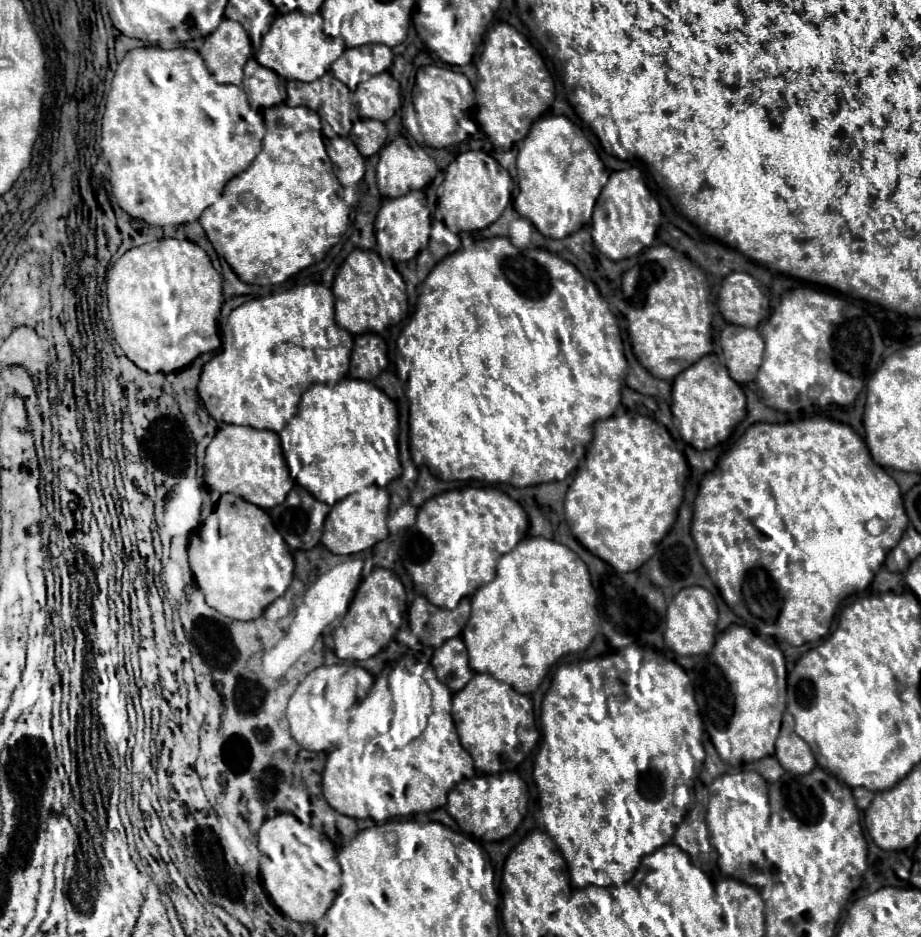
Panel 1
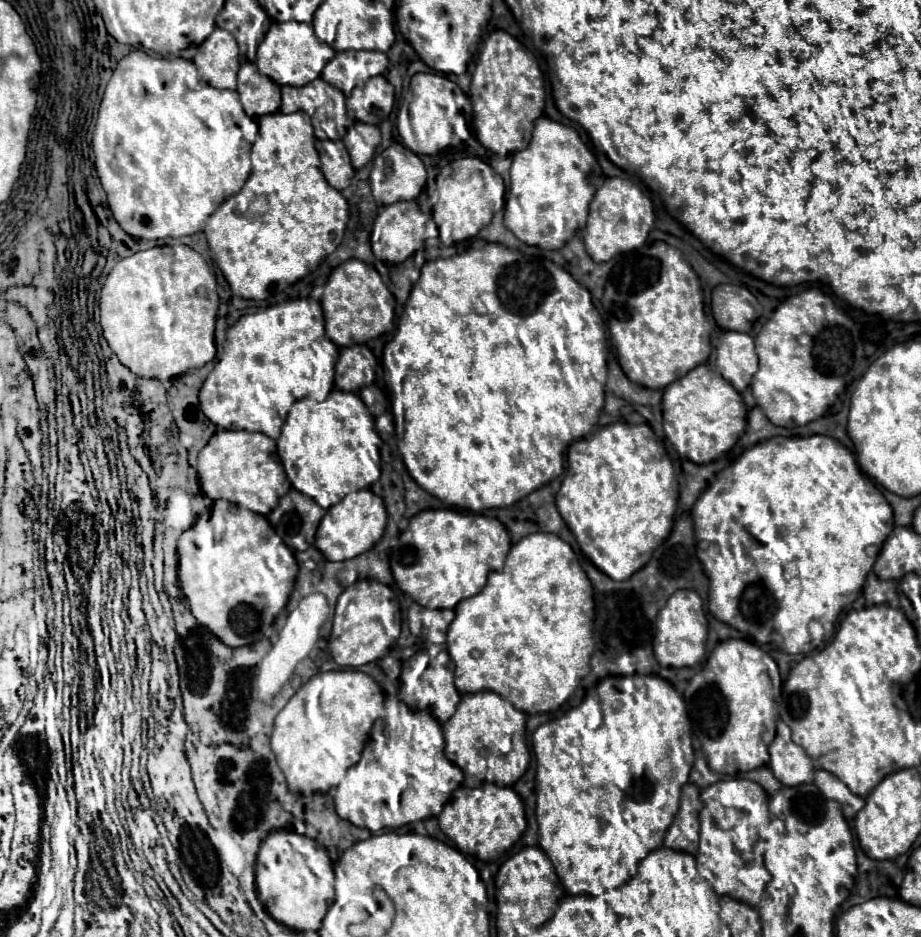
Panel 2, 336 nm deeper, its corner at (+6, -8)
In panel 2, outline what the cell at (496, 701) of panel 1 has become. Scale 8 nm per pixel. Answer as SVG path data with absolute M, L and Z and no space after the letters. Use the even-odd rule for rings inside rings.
M494 692L464 694L450 722L442 724L446 740L446 758L464 772L463 785L482 782L512 786L528 768L530 750L526 746L526 714L516 710L506 698Z

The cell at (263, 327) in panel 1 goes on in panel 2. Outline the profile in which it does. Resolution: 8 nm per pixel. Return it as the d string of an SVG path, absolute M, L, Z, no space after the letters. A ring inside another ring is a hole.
M288 300L262 312L246 314L228 330L224 354L204 380L200 390L202 412L220 428L262 432L276 440L286 414L296 400L310 394L314 394L314 400L324 400L330 394L334 388L334 364L338 360L338 352L338 346L334 346L334 342L324 334L322 306L316 300Z

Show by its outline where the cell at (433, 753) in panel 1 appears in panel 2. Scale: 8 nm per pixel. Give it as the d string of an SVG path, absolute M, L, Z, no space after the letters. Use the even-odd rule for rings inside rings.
M386 700L384 724L388 728L390 762L358 762L348 768L346 778L336 788L334 804L340 818L354 826L364 826L370 832L382 828L400 828L418 820L434 818L450 794L462 784L464 774L444 756L442 726L428 710L412 712L400 700Z

